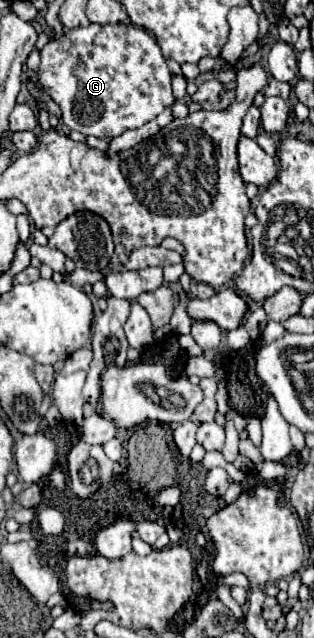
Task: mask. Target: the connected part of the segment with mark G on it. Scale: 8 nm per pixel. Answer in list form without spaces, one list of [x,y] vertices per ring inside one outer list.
[[[94,25],[78,27],[66,31],[60,39],[46,43],[40,53],[42,61],[38,65],[38,75],[44,91],[62,107],[62,121],[84,135],[94,137],[116,137],[128,129],[136,129],[148,123],[152,117],[160,115],[166,107],[174,103],[166,59],[160,53],[156,39],[134,25]]]

